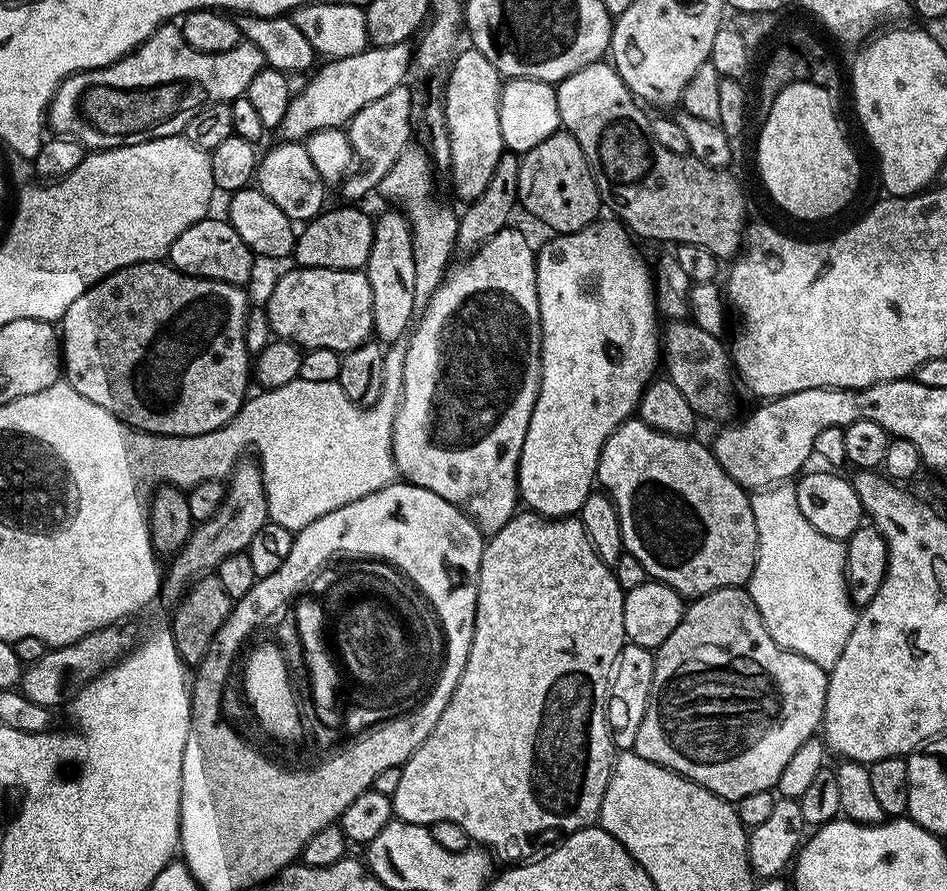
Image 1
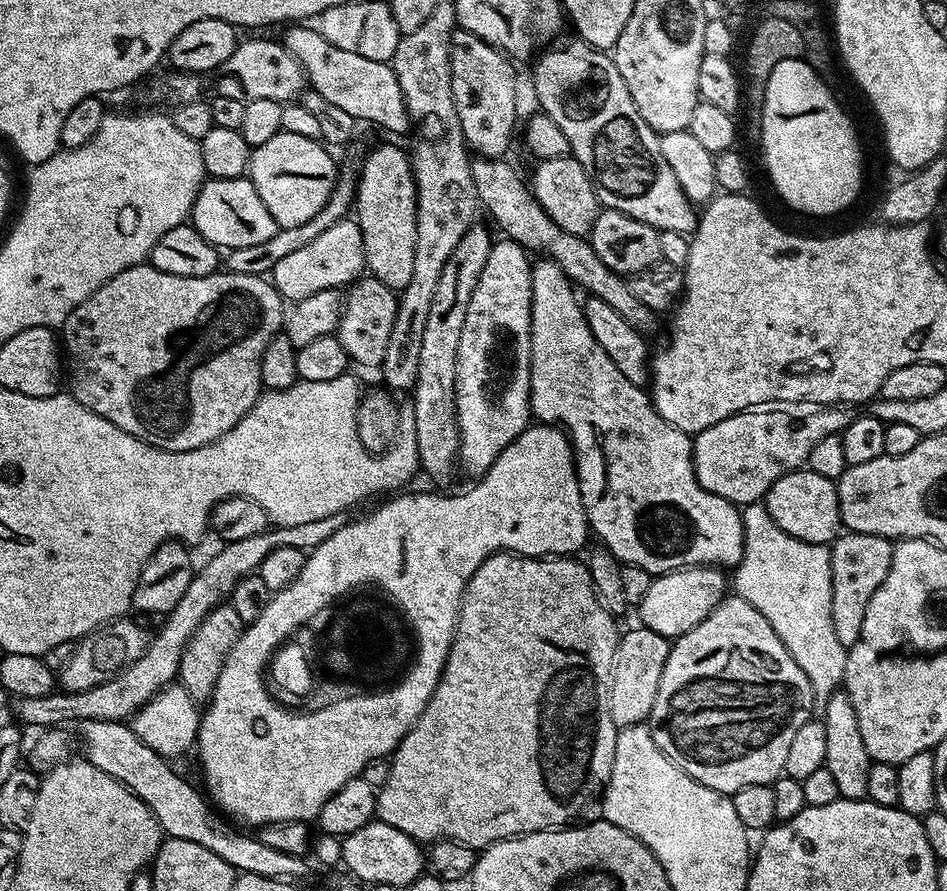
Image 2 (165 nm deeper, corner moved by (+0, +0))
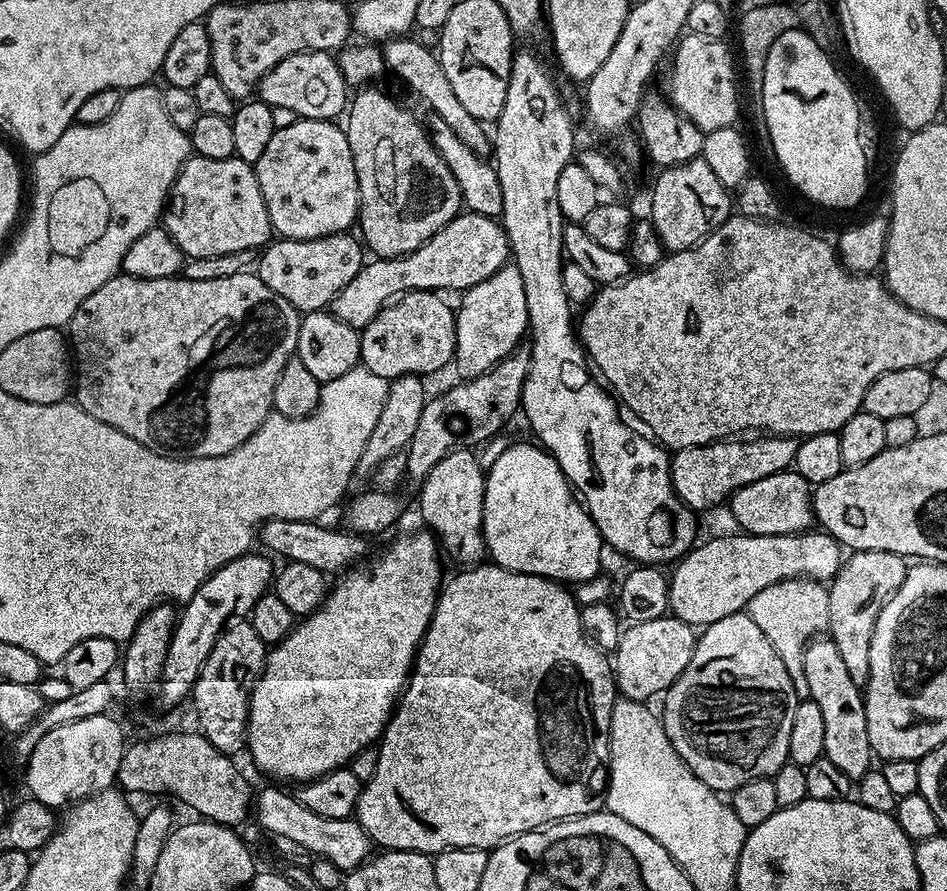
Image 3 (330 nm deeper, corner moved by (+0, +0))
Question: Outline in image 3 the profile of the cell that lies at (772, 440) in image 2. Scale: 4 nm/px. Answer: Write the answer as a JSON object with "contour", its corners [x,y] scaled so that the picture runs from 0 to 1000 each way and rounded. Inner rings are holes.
{"contour":[[[803,487],[799,494],[766,492],[752,498],[715,503],[709,513],[710,544],[716,559],[725,570],[740,572],[768,562],[784,545],[800,541],[800,536],[813,536],[813,532],[837,524],[842,495],[835,489]]]}

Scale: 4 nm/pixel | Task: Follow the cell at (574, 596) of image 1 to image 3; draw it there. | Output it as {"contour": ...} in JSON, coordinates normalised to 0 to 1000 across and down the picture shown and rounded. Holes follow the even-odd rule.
{"contour":[[[508,631],[491,636],[483,646],[472,648],[460,671],[460,684],[431,760],[430,769],[418,787],[414,805],[399,832],[399,864],[380,886],[375,919],[389,933],[389,939],[402,953],[423,956],[459,958],[472,952],[521,953],[552,934],[564,934],[588,920],[616,916],[621,902],[637,890],[642,873],[640,859],[644,853],[644,810],[646,795],[653,785],[647,746],[624,718],[617,715],[612,697],[614,679],[595,654],[578,651],[576,646],[561,646],[540,642],[523,631]]]}

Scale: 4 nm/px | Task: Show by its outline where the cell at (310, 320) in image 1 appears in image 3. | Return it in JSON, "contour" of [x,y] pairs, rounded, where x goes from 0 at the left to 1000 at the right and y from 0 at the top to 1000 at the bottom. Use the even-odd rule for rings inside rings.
{"contour":[[[428,328],[417,339],[397,354],[380,373],[380,409],[388,416],[399,420],[408,428],[419,426],[422,422],[451,423],[451,418],[465,418],[478,407],[482,397],[482,350],[465,328]]]}

